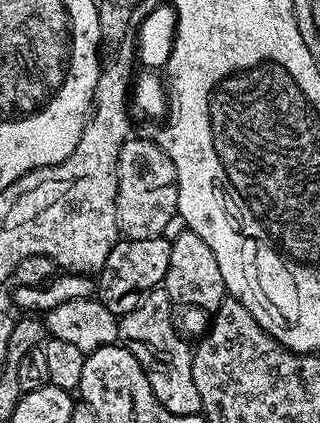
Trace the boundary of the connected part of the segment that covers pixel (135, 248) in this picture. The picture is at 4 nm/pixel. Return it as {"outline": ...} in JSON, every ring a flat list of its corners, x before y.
{"outline":[[165,235,153,236,152,238,140,238,139,240,119,239,117,244,112,246,104,266,96,273,96,298,112,314,121,318,140,302,154,288,161,288,166,283,168,274,168,258,172,258,170,240]]}

